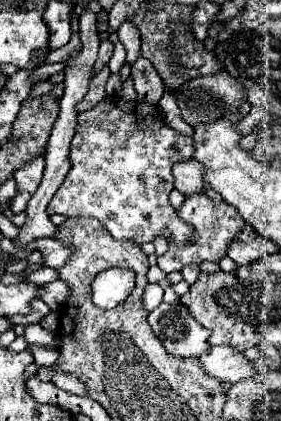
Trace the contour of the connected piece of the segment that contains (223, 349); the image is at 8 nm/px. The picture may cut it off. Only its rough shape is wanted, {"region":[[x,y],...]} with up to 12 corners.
{"region":[[232,345],[200,357],[206,373],[234,385],[254,375],[252,361]]}

